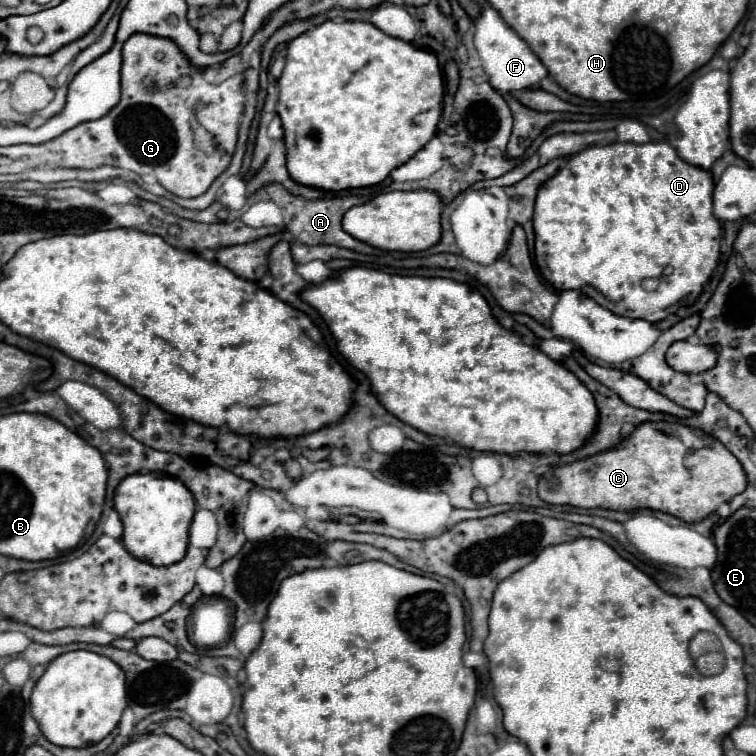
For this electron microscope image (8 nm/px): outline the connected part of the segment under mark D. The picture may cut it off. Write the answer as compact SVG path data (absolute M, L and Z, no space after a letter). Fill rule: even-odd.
M616 142L603 147L587 147L581 153L573 155L567 165L545 185L541 185L537 193L537 203L534 205L533 228L535 233L534 262L541 271L541 275L553 283L559 291L563 289L577 289L597 301L601 307L629 319L645 319L649 323L659 323L667 315L675 313L679 305L693 305L695 299L701 295L703 285L715 271L719 263L719 247L721 247L721 221L713 215L713 177L709 171L693 167L685 163L669 143L631 143ZM643 279L657 279L657 289L647 291L643 289Z

